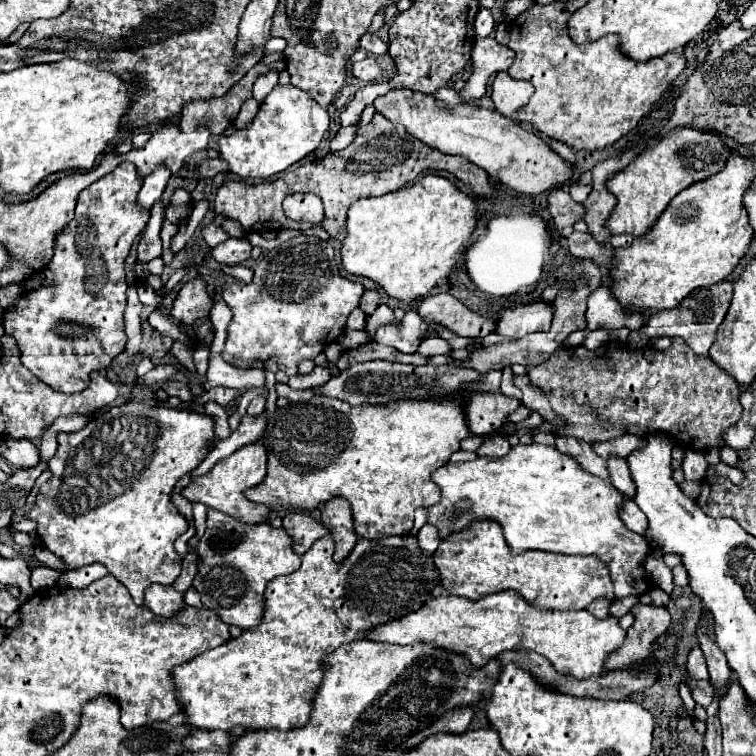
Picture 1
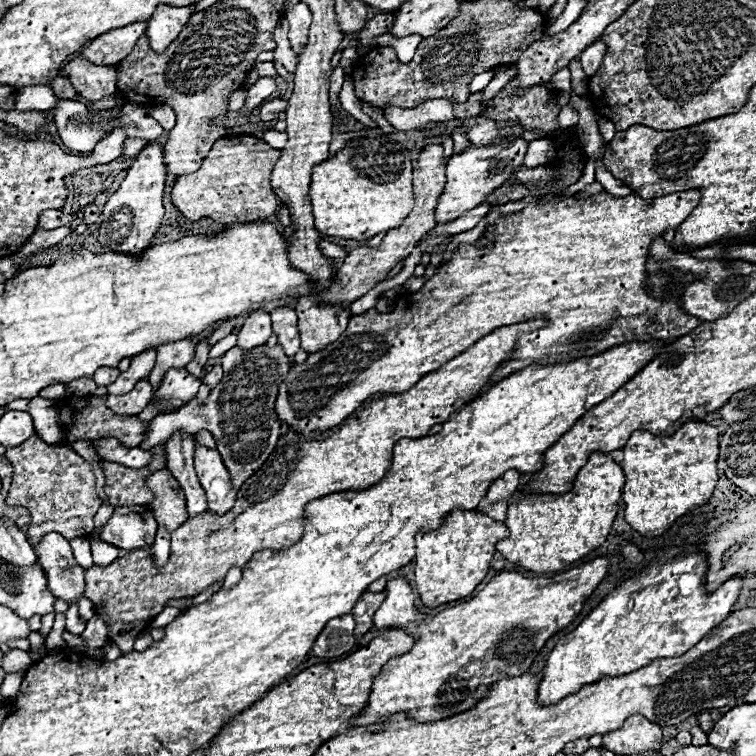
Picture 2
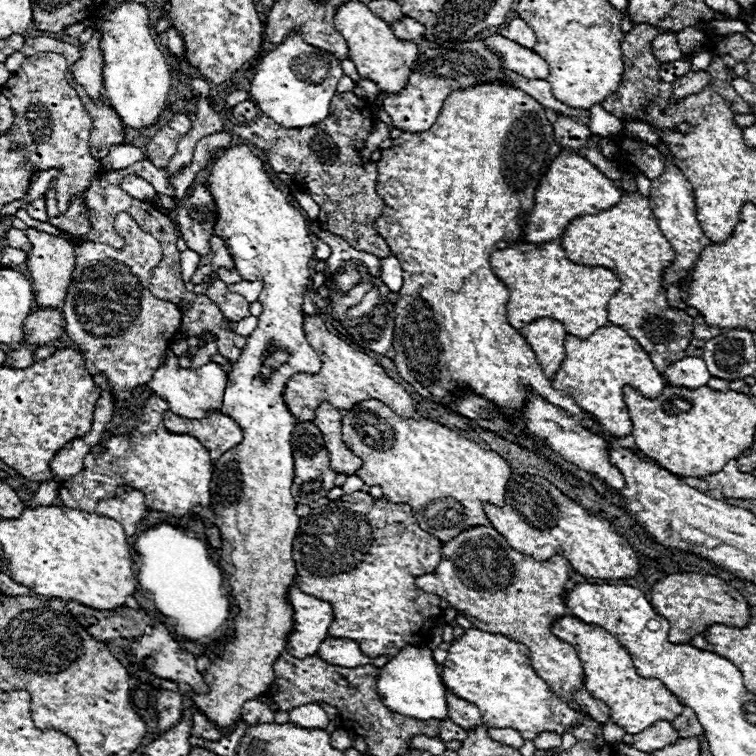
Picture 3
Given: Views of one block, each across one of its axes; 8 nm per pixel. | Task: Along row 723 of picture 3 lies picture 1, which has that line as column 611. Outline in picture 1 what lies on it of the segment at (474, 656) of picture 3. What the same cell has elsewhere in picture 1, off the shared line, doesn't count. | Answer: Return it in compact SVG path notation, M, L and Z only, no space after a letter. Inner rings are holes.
M536 442L518 444L502 458L480 456L474 462L448 462L432 474L432 480L440 486L442 500L428 508L428 524L438 526L440 538L466 528L474 518L490 518L502 526L502 530L506 532L506 542L514 554L526 550L546 550L560 554L598 556L610 570L616 598L630 594L642 596L652 586L652 580L644 570L644 560L652 554L652 546L646 544L644 536L630 532L620 518L626 496L606 480L590 476L590 472L582 472L572 456L558 452L554 446L542 446Z

